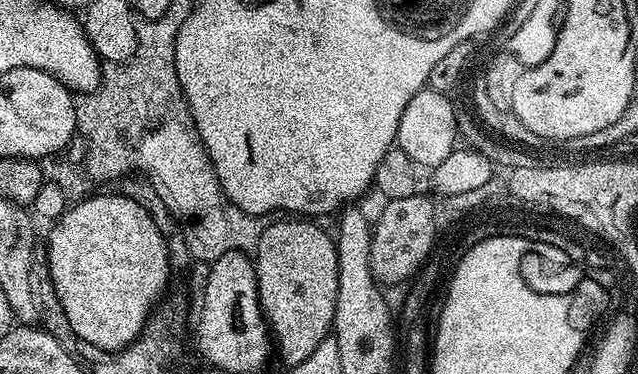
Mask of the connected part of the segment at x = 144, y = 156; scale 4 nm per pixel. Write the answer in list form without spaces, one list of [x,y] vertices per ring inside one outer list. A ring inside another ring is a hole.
[[[158,42],[155,46],[148,47],[146,54],[150,58],[144,59],[143,62],[131,60],[125,65],[107,65],[103,69],[100,85],[75,101],[77,133],[86,137],[86,173],[95,183],[137,174],[145,176],[182,227],[182,235],[188,244],[191,259],[198,261],[199,258],[203,264],[209,264],[233,250],[253,251],[262,235],[263,219],[245,214],[239,206],[232,206],[226,201],[212,160],[204,148],[202,137],[198,135],[192,112],[182,95],[178,78],[174,75],[171,43]]]

